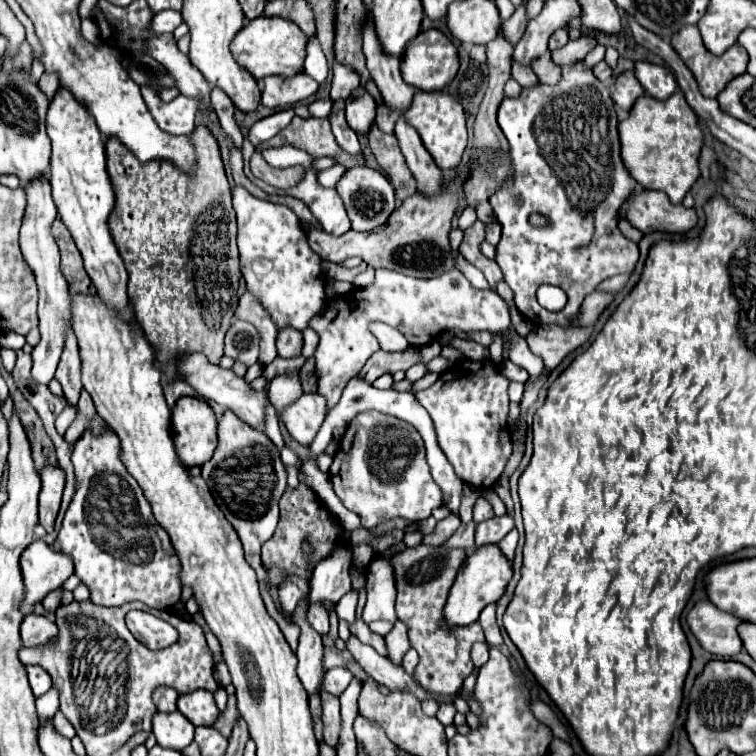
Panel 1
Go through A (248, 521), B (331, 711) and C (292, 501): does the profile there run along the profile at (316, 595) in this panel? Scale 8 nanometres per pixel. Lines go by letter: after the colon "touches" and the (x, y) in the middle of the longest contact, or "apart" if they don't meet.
A: apart
B: apart
C: touches (322, 559)

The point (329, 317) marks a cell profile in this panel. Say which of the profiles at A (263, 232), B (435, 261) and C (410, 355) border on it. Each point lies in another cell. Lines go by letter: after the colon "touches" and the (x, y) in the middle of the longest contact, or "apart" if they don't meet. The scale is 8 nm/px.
A: touches (318, 313)
B: touches (413, 276)
C: touches (367, 360)

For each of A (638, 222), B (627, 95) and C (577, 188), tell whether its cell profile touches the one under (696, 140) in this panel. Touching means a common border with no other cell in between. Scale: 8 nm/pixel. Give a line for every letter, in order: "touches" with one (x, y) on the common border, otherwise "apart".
A: touches (661, 191)
B: touches (635, 100)
C: touches (621, 156)

